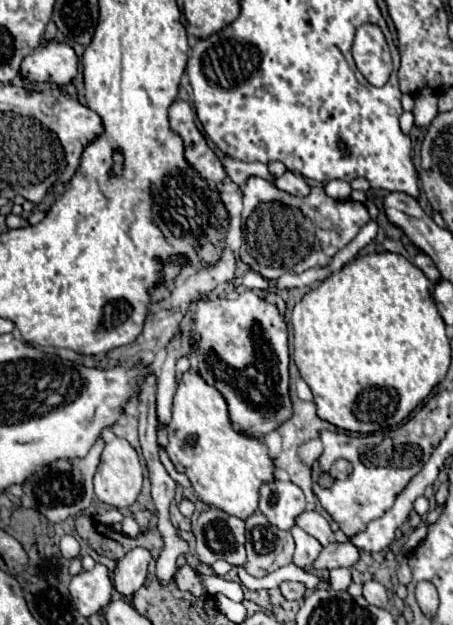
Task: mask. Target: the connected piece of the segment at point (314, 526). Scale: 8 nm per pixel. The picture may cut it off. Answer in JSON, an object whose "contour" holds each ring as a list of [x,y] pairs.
{"contour":[[[302,512],[298,518],[296,518],[296,524],[308,532],[310,536],[314,536],[322,546],[330,544],[330,536],[332,536],[332,530],[330,530],[330,524],[318,514],[318,512]]]}

